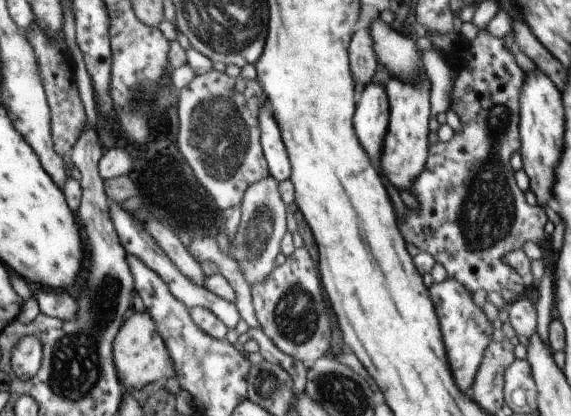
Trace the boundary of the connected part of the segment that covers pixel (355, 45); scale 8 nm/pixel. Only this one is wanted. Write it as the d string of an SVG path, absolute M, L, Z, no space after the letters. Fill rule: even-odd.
M361 29L352 36L352 44L348 48L350 52L350 70L358 84L367 85L377 73L379 64L373 49L373 38L369 29Z

